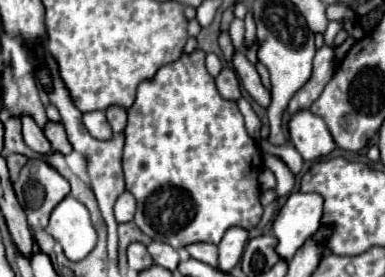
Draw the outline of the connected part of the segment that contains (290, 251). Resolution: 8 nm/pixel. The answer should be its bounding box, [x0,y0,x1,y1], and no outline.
[272,193,324,261]

